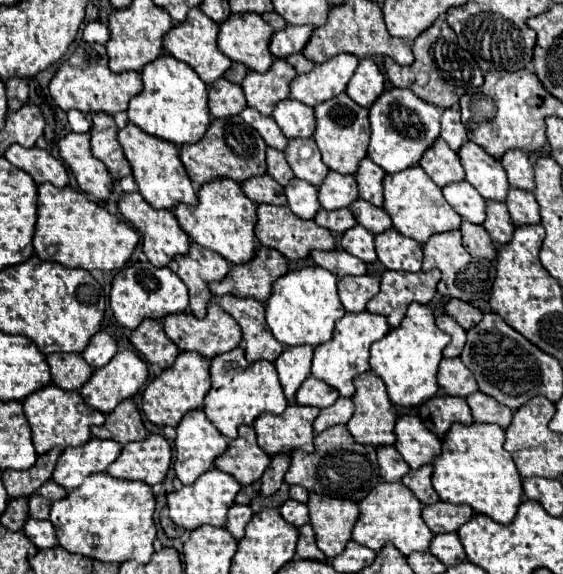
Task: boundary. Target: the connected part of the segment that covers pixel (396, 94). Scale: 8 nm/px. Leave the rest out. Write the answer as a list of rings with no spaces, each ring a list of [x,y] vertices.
[[[390,89],[382,93],[370,107],[372,139],[368,157],[386,173],[398,173],[418,165],[420,157],[432,147],[432,141],[440,137],[440,113],[440,107],[418,99],[410,89]]]

